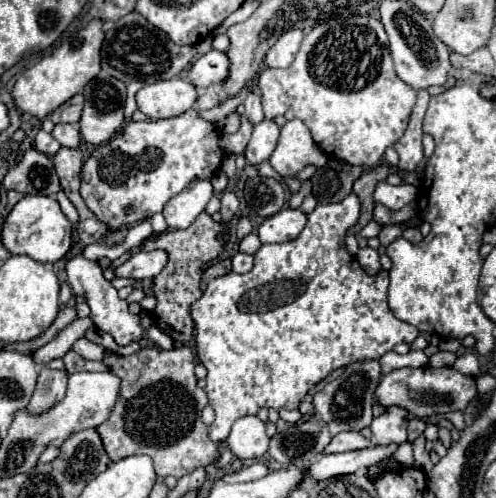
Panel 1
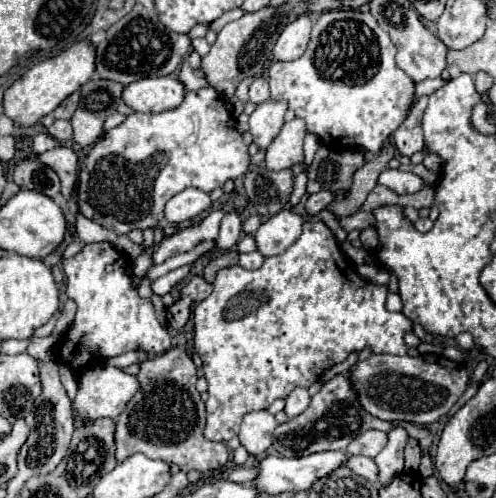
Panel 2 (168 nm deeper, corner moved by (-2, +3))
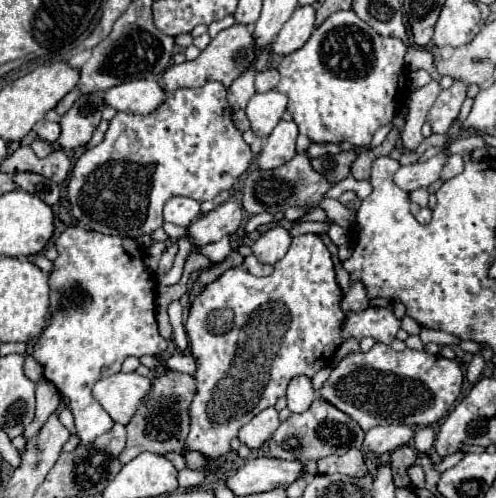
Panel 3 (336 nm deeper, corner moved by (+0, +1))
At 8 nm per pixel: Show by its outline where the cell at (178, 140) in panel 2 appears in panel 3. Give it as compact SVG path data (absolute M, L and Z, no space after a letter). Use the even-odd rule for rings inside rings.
M207 82L201 88L181 88L147 116L117 112L109 122L103 142L85 150L73 166L67 184L67 196L73 206L71 214L81 226L101 234L137 238L163 226L163 206L169 198L187 196L197 202L213 200L219 192L235 184L253 158L231 116L233 110L227 104L227 90L219 82Z

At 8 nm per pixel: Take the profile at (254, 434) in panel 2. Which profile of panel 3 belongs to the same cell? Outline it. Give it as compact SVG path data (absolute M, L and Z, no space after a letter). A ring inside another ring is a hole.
M271 406L265 408L263 412L259 412L251 422L247 422L241 430L239 430L239 440L249 446L249 448L259 448L261 444L265 444L273 432L279 426L279 412Z

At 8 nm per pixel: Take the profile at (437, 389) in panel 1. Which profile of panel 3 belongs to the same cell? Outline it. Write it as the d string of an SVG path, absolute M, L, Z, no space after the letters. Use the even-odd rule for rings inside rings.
M375 344L369 352L347 354L321 388L321 398L351 416L365 432L385 424L431 426L439 422L459 398L463 372L455 360L425 350L403 352Z

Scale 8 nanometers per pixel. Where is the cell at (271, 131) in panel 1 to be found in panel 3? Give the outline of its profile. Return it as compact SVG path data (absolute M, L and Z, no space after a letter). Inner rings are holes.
M271 90L271 92L255 92L255 96L249 100L245 112L251 122L251 130L259 138L267 138L271 130L281 120L287 106L287 96Z

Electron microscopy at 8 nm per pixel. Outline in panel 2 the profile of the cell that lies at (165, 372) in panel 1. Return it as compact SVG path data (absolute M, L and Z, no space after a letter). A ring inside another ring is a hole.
M175 346L155 358L139 362L137 380L137 394L127 402L127 408L115 420L115 446L119 462L135 452L167 464L177 464L183 472L217 470L227 462L227 446L223 442L209 442L203 436L205 402L195 388L197 370L185 348Z

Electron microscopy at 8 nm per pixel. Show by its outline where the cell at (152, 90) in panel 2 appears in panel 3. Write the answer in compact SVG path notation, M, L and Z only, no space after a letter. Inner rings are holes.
M131 80L109 88L103 96L107 106L131 114L149 114L165 100L165 90L155 80Z

